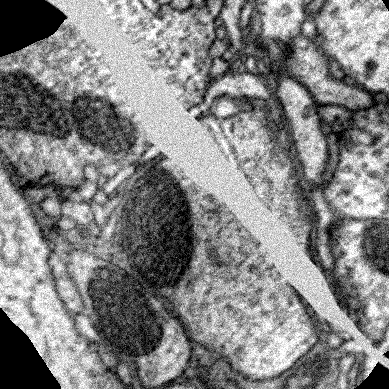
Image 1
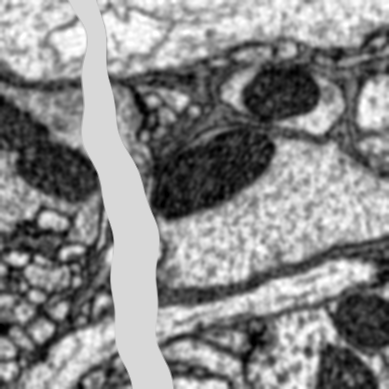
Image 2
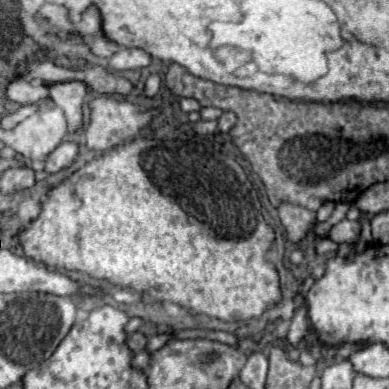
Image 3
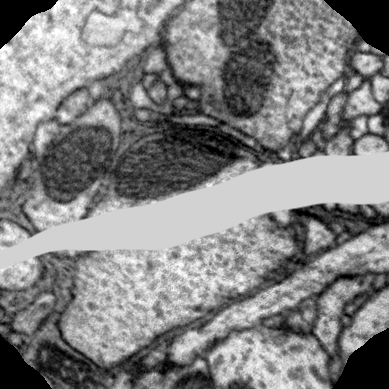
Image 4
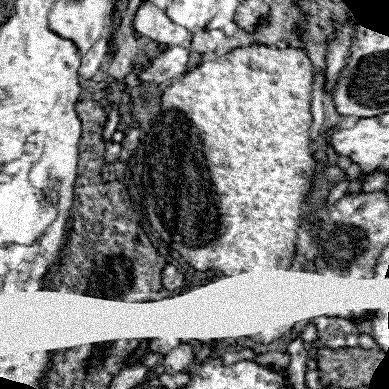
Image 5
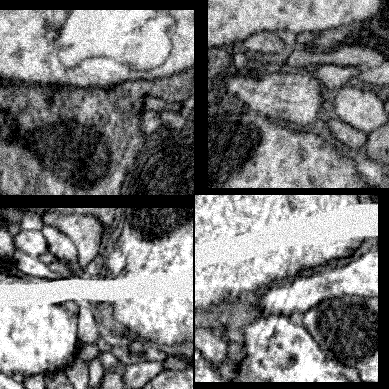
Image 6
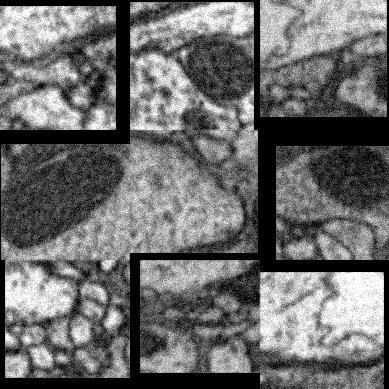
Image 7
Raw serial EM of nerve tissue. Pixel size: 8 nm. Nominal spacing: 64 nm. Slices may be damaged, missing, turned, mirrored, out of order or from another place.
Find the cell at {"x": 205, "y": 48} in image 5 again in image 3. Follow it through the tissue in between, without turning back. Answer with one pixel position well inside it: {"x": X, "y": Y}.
{"x": 66, "y": 153}

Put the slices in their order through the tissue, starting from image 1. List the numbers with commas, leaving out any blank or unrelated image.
1, 4, 2, 7, 6, 3, 5

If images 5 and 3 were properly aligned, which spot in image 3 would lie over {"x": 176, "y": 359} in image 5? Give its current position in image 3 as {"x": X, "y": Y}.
{"x": 334, "y": 228}

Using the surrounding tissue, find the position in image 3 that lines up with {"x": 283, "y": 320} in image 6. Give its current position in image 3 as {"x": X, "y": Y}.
{"x": 96, "y": 311}

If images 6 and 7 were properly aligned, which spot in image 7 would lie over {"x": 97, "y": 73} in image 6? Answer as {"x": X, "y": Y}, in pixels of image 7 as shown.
{"x": 355, "y": 354}

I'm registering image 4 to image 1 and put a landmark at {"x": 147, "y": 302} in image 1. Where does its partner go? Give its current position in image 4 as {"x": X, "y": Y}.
{"x": 94, "y": 177}

